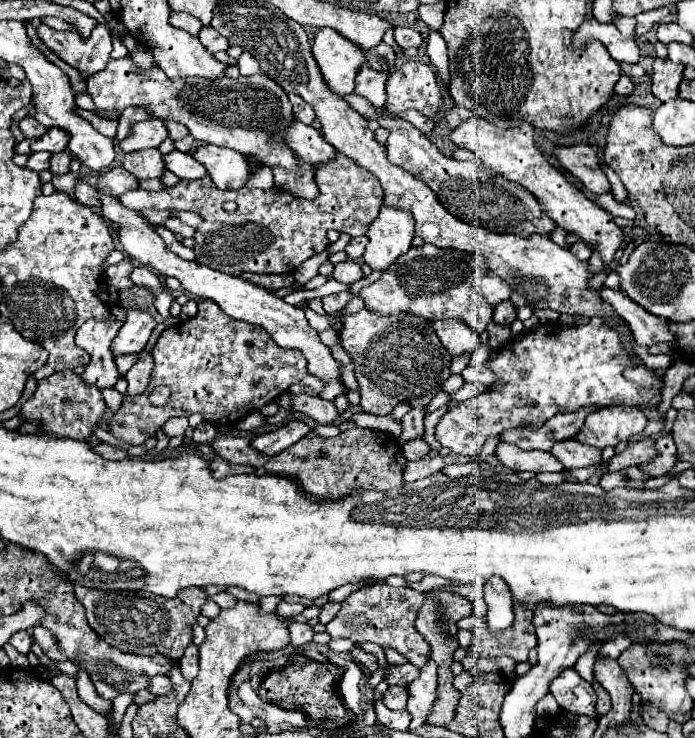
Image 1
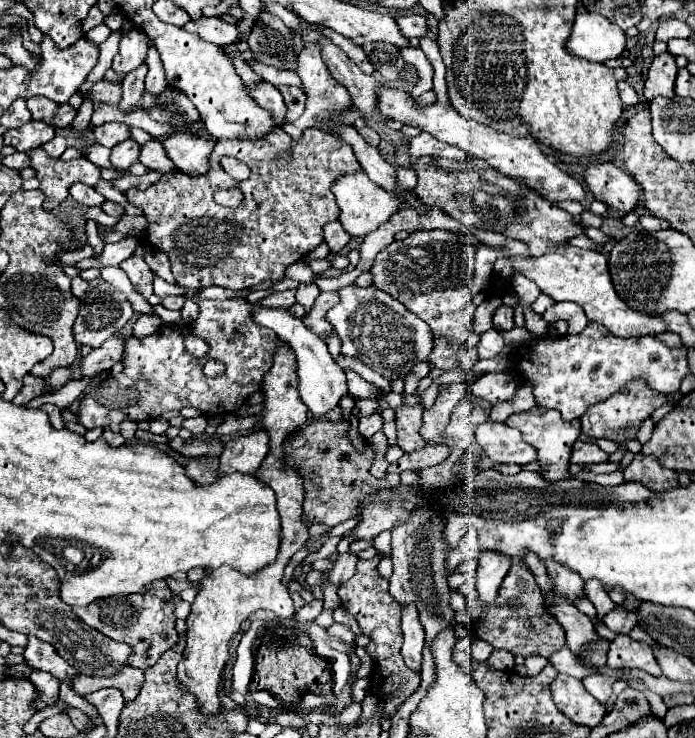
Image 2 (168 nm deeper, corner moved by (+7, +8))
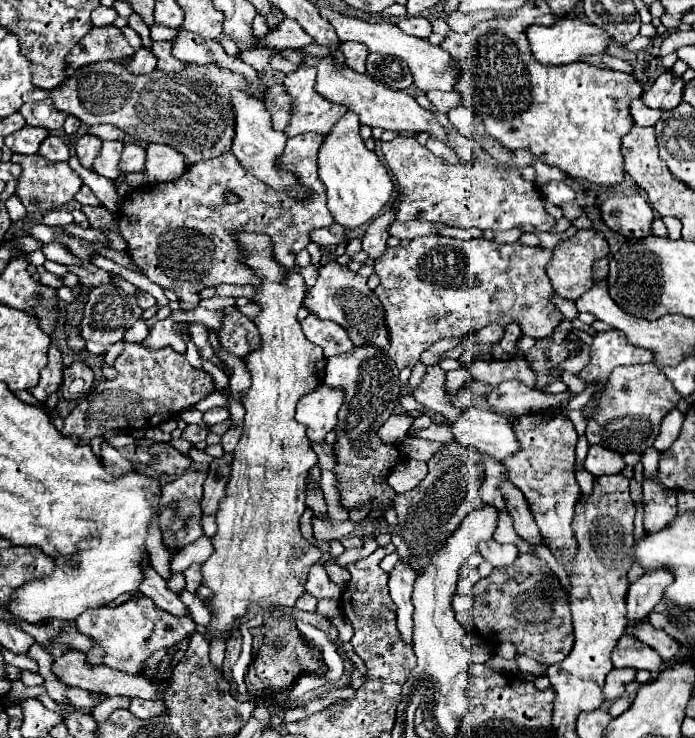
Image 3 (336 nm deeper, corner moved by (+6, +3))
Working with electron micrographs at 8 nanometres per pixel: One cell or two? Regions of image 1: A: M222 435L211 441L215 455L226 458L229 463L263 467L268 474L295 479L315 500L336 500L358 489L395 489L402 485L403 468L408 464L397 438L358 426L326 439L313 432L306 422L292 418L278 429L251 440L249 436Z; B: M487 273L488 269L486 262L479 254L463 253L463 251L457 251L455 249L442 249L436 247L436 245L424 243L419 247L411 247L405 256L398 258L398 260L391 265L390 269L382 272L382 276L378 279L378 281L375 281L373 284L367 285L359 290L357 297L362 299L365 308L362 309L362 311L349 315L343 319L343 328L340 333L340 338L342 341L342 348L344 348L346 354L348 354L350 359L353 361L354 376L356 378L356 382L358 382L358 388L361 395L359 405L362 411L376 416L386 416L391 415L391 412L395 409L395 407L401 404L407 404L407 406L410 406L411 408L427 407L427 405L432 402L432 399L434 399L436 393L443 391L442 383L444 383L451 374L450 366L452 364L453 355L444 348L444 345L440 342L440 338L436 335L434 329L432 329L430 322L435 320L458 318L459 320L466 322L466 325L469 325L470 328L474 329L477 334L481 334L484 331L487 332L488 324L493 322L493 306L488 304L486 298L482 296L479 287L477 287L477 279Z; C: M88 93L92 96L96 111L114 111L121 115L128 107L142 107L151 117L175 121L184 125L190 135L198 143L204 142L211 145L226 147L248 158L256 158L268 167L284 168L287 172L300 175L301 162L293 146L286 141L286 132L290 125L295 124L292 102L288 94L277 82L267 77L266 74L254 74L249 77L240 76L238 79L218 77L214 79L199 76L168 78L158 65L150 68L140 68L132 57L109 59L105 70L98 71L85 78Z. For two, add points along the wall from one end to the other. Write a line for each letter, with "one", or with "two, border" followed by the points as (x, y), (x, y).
A: two, border (312, 432), (308, 432), (296, 442), (272, 455), (258, 451), (250, 444), (251, 440)
B: two, border (365, 308), (381, 316), (397, 315), (400, 313), (416, 314), (429, 322)
C: one

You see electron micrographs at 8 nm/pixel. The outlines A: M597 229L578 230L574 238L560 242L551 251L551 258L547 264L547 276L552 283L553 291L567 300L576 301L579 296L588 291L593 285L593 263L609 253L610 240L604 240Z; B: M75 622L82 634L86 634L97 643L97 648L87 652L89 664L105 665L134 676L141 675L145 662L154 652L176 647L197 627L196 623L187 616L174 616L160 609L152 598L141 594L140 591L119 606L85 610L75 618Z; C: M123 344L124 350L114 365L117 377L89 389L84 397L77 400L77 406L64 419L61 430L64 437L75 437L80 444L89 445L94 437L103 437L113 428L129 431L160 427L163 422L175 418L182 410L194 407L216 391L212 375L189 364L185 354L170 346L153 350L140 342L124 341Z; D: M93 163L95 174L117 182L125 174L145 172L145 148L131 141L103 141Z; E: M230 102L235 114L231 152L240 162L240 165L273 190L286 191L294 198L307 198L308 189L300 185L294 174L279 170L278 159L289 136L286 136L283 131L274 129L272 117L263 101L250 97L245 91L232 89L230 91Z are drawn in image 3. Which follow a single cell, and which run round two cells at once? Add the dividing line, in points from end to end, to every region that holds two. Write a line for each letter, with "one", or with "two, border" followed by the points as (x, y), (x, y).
A: one
B: one
C: one
D: two, border (124, 142), (119, 162), (119, 170), (122, 175)
E: one

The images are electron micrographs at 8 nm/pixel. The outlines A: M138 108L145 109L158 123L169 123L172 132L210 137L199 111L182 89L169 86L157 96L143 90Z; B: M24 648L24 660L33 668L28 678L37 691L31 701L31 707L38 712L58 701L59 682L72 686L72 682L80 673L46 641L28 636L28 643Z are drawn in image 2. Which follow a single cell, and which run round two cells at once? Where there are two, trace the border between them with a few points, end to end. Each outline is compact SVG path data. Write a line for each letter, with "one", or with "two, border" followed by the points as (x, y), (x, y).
A: one
B: two, border (33, 669), (45, 670), (58, 682)

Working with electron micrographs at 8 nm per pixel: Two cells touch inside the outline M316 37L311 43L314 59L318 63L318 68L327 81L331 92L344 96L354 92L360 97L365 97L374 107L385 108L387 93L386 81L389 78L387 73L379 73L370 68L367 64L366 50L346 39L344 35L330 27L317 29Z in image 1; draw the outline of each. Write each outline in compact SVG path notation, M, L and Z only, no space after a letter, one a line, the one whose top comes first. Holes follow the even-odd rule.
M330 27L317 29L316 37L311 43L314 59L318 63L318 68L322 72L325 81L327 81L331 92L344 96L354 92L355 79L363 65L368 64L366 50L346 39L344 35Z
M367 64L363 65L355 79L354 93L365 97L374 107L384 109L387 100L385 87L388 78L389 74L379 73Z

